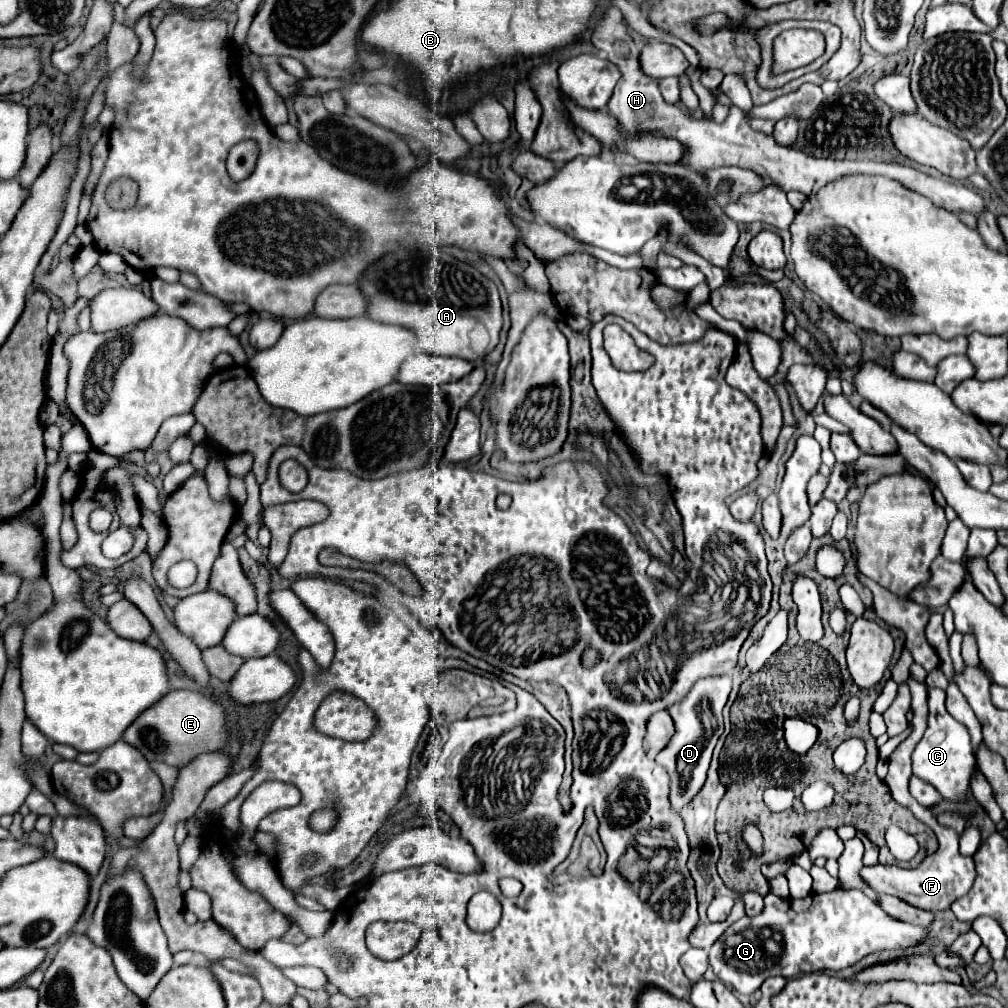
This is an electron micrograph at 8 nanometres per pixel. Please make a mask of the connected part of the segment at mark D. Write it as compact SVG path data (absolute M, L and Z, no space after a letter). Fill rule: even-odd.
M730 675L706 677L700 679L680 703L668 709L668 713L674 719L676 733L670 739L670 743L656 755L656 763L662 765L670 775L670 803L674 811L680 811L684 805L688 805L704 787L714 745L724 731L722 707L726 705L730 691L732 691ZM702 717L706 717L706 723L702 721Z

